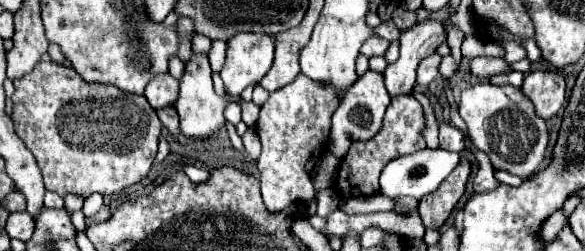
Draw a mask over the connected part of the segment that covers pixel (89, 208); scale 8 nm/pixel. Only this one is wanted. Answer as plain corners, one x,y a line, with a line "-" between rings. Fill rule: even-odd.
92,195
92,197
88,197
86,199
86,203
84,203
84,215
86,217
90,217
90,215
94,215
98,209
102,207
102,195

